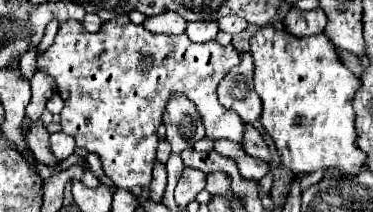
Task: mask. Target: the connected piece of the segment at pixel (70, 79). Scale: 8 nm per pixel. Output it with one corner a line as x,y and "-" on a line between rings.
118,16
118,20
110,20
102,26
100,32
90,34
76,20
68,20
60,24
54,44
38,56
38,70
52,76
58,94
64,100
62,130
76,140
76,146
94,152
102,160
102,168
108,178
112,178
114,186
132,190
132,188
148,188
152,180
152,168
156,162
158,148
158,126
162,122
162,112
172,92
184,92
198,108
206,136
212,140
230,138
232,142
242,142
244,122
234,110
224,108
216,98
216,88
220,80
240,62
238,50
228,44
220,46
216,40
194,44
186,34
168,36
168,34
152,34
144,26
136,26
128,16

